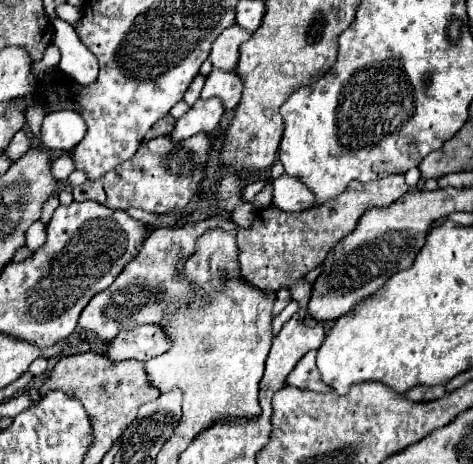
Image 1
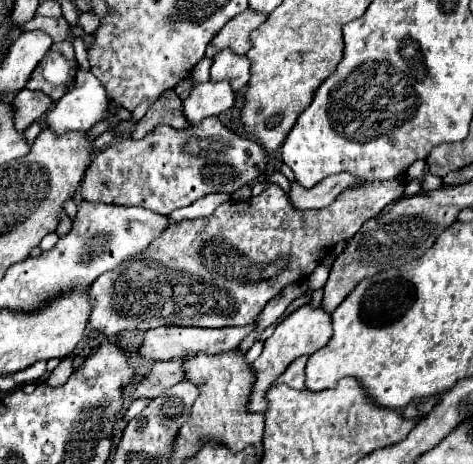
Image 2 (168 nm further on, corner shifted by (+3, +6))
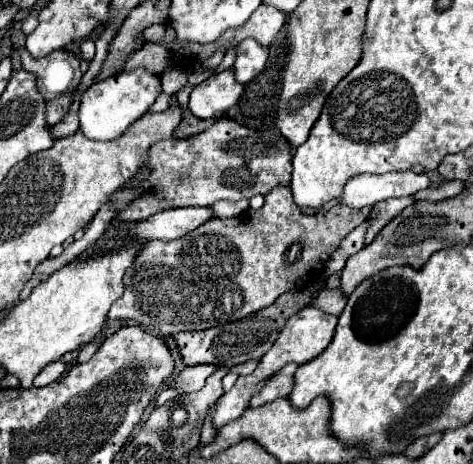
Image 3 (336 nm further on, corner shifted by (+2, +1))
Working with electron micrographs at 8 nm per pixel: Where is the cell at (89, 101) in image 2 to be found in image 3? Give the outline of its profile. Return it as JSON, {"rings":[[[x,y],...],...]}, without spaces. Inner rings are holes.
{"rings":[[[130,71],[130,73],[118,73],[112,75],[104,81],[94,83],[88,87],[82,95],[78,119],[80,119],[80,129],[88,139],[98,139],[98,141],[108,141],[126,131],[130,123],[140,119],[146,109],[156,101],[160,95],[160,77],[150,75],[150,71]]]}

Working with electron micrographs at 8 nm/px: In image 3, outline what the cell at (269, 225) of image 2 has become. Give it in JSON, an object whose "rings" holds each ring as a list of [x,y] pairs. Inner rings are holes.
{"rings":[[[288,185],[274,187],[258,211],[244,211],[232,219],[210,219],[170,243],[148,243],[134,259],[124,275],[124,295],[110,307],[110,321],[132,319],[138,327],[170,337],[178,331],[198,331],[206,327],[220,327],[222,323],[244,319],[272,305],[282,293],[292,289],[304,289],[322,277],[324,263],[340,247],[342,239],[368,219],[372,207],[350,209],[342,205],[330,207],[326,213],[304,215],[294,203]]]}

